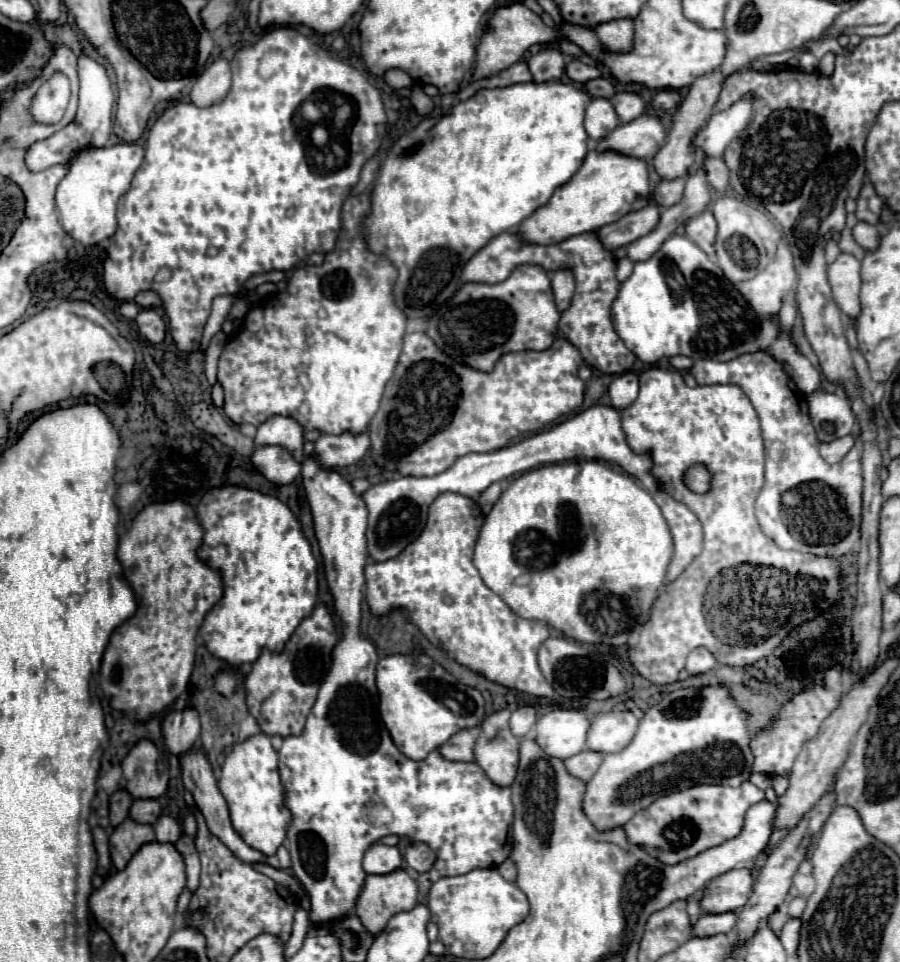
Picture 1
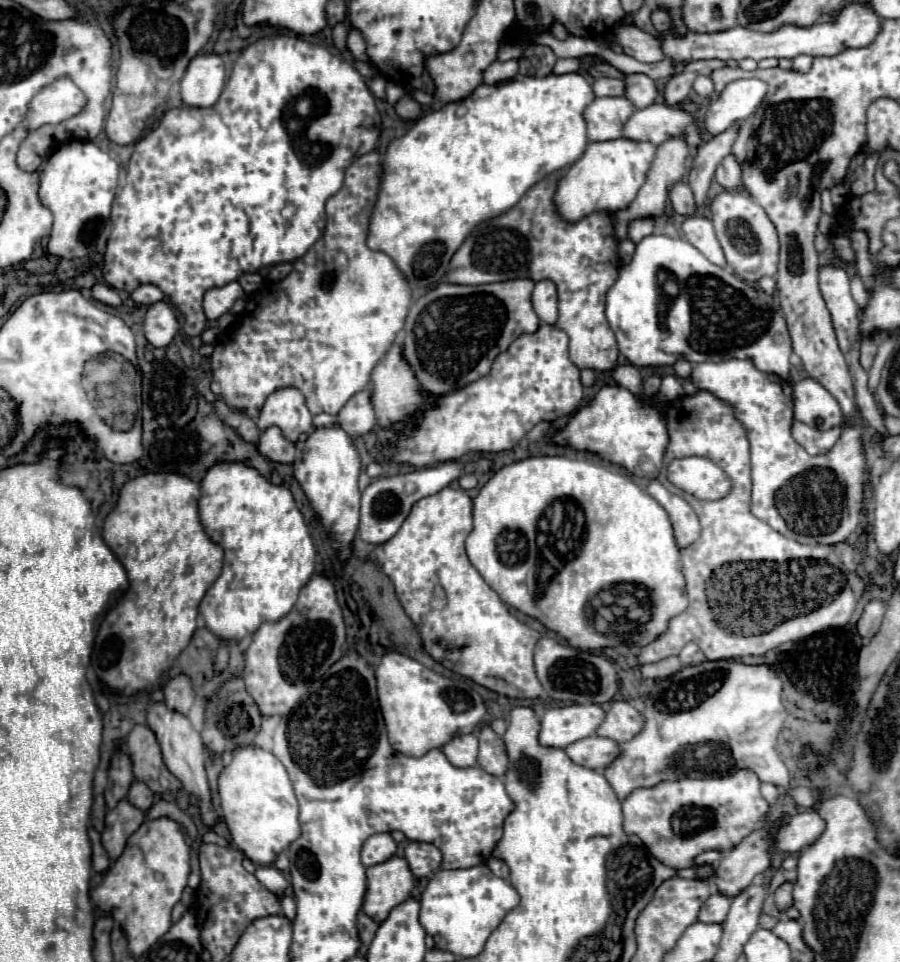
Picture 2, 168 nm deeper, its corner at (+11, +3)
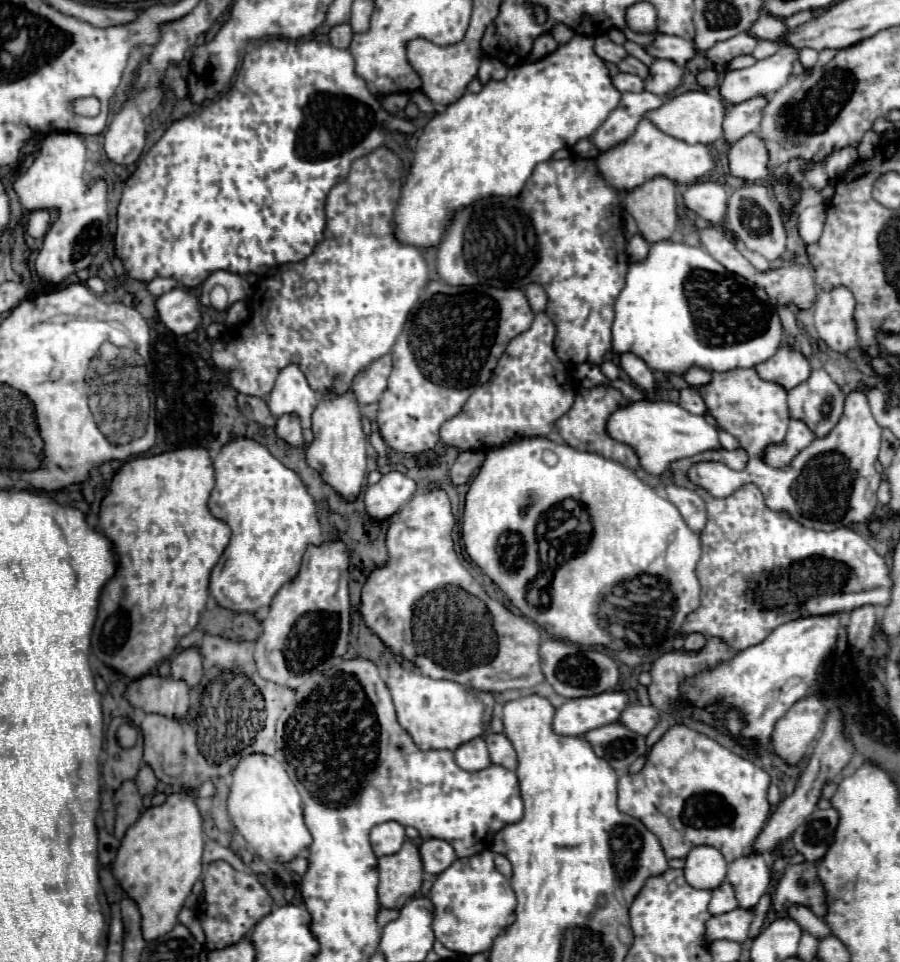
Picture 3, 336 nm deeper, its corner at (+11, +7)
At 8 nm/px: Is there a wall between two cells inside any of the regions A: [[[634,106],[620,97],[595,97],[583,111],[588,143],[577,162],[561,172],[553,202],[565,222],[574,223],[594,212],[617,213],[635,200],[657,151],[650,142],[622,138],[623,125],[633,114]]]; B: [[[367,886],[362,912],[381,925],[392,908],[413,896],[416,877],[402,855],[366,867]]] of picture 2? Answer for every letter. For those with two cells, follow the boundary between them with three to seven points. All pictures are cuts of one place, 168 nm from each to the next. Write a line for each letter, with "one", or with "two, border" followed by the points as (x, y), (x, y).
A: two, border (621, 137), (605, 139), (603, 141), (588, 141)
B: one

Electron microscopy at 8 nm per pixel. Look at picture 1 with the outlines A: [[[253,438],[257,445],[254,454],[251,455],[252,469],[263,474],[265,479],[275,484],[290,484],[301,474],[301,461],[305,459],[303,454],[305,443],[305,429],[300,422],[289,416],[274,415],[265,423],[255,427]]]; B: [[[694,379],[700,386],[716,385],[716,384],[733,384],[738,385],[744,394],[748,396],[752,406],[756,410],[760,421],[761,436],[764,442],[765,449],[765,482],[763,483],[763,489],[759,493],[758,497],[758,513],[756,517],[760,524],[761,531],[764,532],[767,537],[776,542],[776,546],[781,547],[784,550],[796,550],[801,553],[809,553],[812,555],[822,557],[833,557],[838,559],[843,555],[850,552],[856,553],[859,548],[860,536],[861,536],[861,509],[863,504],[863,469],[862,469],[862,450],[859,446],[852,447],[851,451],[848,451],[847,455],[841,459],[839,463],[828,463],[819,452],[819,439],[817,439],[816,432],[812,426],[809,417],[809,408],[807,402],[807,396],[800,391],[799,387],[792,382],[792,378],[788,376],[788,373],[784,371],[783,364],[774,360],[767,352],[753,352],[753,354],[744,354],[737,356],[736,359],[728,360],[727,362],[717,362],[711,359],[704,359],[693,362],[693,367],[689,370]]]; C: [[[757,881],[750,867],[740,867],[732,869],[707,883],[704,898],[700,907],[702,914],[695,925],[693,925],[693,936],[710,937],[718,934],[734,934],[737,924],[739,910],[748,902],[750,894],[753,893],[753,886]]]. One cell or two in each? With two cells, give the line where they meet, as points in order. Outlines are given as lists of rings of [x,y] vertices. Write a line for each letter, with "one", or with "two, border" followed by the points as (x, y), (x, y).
A: two, border (257, 447), (263, 444), (283, 446), (300, 462)
B: one
C: two, border (737, 911), (720, 912), (703, 912)

